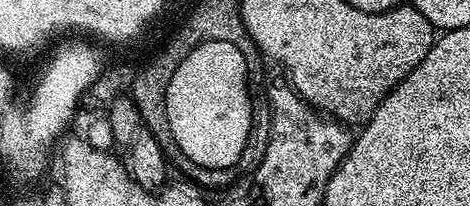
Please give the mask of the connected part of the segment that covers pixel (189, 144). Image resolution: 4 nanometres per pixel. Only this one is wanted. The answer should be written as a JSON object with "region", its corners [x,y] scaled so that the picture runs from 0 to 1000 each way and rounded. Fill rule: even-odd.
{"region":[[[443,199],[411,233],[374,320],[374,359],[353,427],[355,553],[366,655],[400,767],[426,806],[498,816],[513,767],[538,626],[519,272],[494,204]]]}

